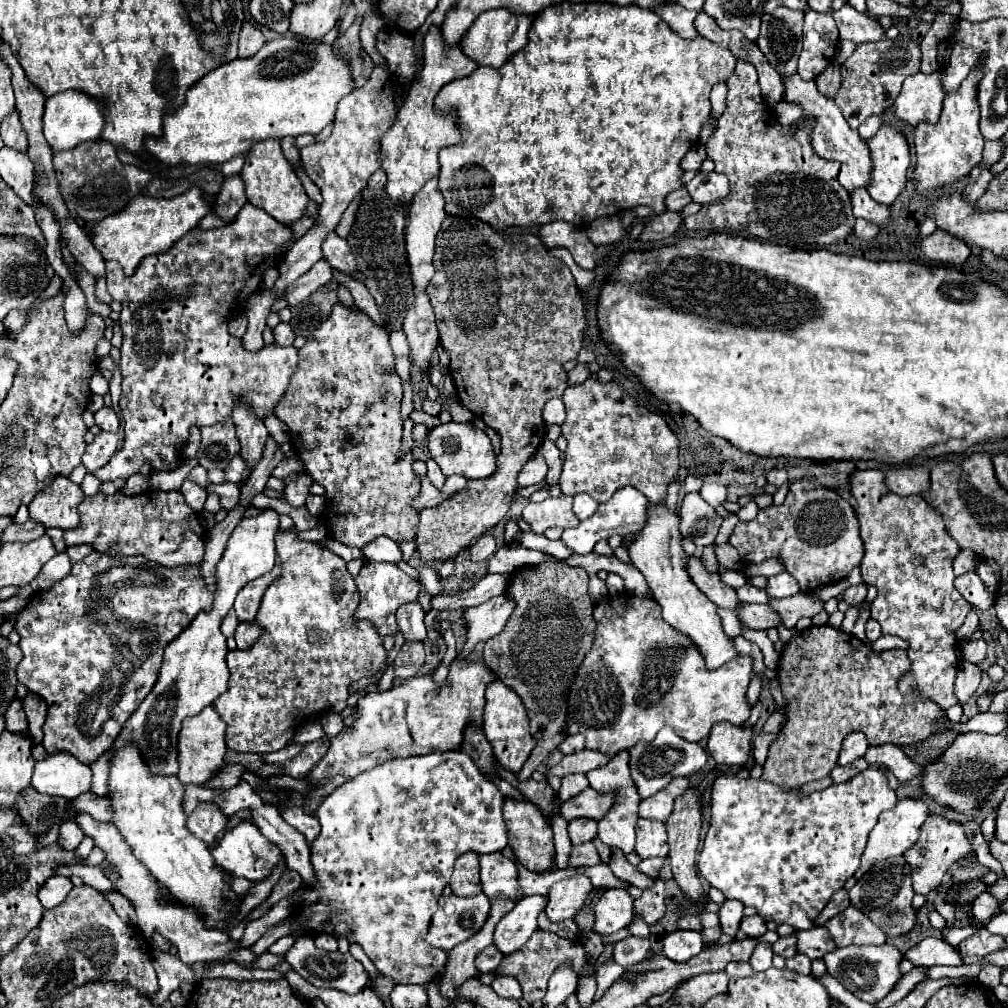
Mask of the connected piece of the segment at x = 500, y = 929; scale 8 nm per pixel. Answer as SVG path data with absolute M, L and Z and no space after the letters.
M527 895L523 897L495 927L493 945L503 953L515 953L537 931L537 917L545 909L547 897Z

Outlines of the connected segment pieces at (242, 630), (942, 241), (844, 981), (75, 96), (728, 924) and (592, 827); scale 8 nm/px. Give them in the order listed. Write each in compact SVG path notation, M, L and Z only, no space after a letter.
M239 623L235 631L237 649L249 649L257 641L259 635L261 635L261 627L257 623Z
M935 229L935 233L923 239L921 251L927 259L943 265L961 265L971 255L971 247L963 239L953 237L943 229Z
M891 943L865 945L865 947L841 947L823 957L829 975L835 977L845 989L849 989L855 997L859 997L865 1003L877 1003L893 991L897 981L903 977L903 973L899 971L901 959L903 953Z
M63 91L59 95L53 95L45 103L45 139L53 151L67 151L77 147L83 141L91 141L99 137L99 131L105 125L103 109L93 97L81 93L81 91Z
M725 901L723 907L719 909L719 923L721 923L723 933L729 937L735 937L739 923L741 923L741 917L743 917L741 903L739 901Z
M573 819L573 821L569 821L569 837L571 837L573 845L593 841L595 835L597 835L597 821L589 821L589 819Z

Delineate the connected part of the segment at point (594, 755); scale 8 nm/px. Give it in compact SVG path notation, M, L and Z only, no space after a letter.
M581 749L577 753L565 755L563 761L559 765L555 765L553 769L549 769L547 775L557 775L557 777L565 777L569 773L589 773L597 767L603 767L605 763L611 761L613 755L601 753L601 751L591 751L591 749Z

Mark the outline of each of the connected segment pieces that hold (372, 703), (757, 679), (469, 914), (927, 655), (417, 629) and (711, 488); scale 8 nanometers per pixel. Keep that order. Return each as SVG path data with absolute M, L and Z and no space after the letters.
M455 657L453 663L449 665L449 675L443 683L435 683L433 681L433 673L427 675L419 675L413 679L407 679L403 685L399 687L391 687L383 693L369 693L365 697L359 699L357 703L357 719L355 723L351 723L347 729L343 729L339 735L335 735L331 739L331 745L327 749L327 753L321 757L321 761L313 767L311 775L309 775L309 785L313 787L313 791L309 791L303 799L303 811L307 815L315 815L317 807L321 805L321 801L333 793L339 785L343 785L345 779L351 779L367 769L373 769L375 765L395 759L395 757L411 757L411 755L425 755L429 751L453 751L459 749L461 741L463 741L463 733L469 725L477 725L481 727L481 711L483 711L483 703L485 703L485 689L489 683L493 683L493 671L487 669L483 663L471 663L467 659L459 659Z
M757 673L753 676L753 678L750 681L746 693L750 707L753 707L758 701L763 679L764 679L763 673Z
M483 893L475 897L451 895L451 903L447 905L443 903L445 899L447 897L441 899L441 907L431 919L429 943L439 949L451 951L457 943L463 943L481 931L481 927L489 917L491 903Z
M857 471L857 473L853 475L853 479L851 479L851 495L855 495L857 505L859 505L859 507L857 507L857 519L859 519L859 523L861 523L861 539L863 539L863 543L865 543L865 557L863 557L863 561L861 561L861 577L863 577L863 581L865 581L867 585L873 583L873 585L877 587L877 597L875 597L875 601L871 603L871 617L873 617L875 621L879 621L883 633L899 635L901 639L907 639L909 645L911 645L911 647L907 649L907 655L909 655L909 659L911 659L911 669L909 669L909 673L907 673L905 677L901 677L899 689L901 689L903 693L919 691L921 695L925 695L925 697L933 699L937 705L941 705L941 709L949 709L951 705L957 703L957 699L955 699L955 695L953 695L953 683L955 683L955 675L957 675L957 667L959 667L959 655L957 655L957 653L959 653L959 649L957 649L959 643L957 643L957 639L953 637L953 631L963 625L965 615L971 611L971 605L961 597L961 593L959 593L959 591L955 589L955 585L953 585L953 581L955 581L953 559L957 557L957 553L961 551L961 547L959 547L953 539L949 539L949 533L945 531L945 525L943 525L939 513L937 513L933 507L929 507L929 503L927 503L923 497L917 497L917 495L901 497L901 495L891 493L891 491L887 489L887 485L885 485L885 473L883 473L883 471Z
M417 601L409 605L401 605L397 609L397 625L403 631L405 639L419 639L419 641L425 639L427 629L423 623L423 617L425 617L425 611Z
M705 483L699 493L711 507L719 507L725 501L727 489L725 489L725 485L719 485L719 483Z

